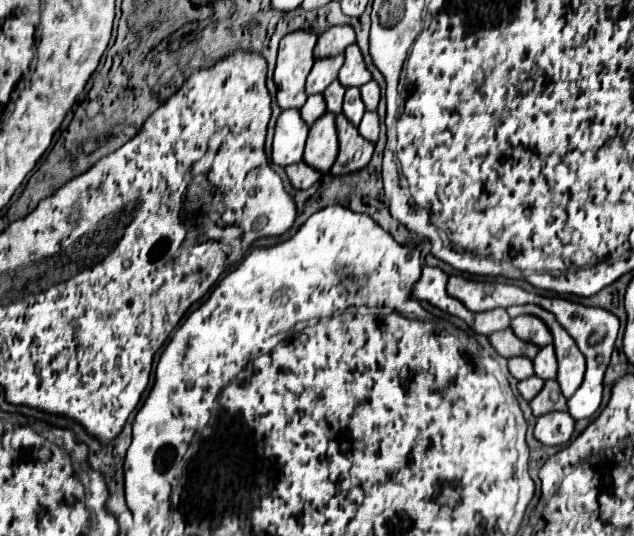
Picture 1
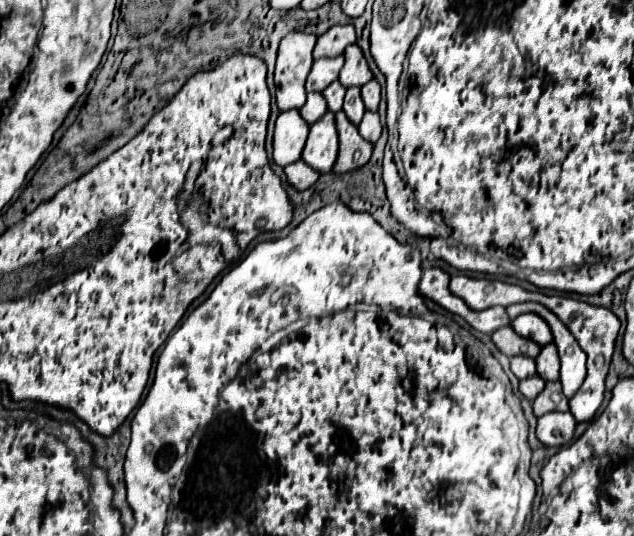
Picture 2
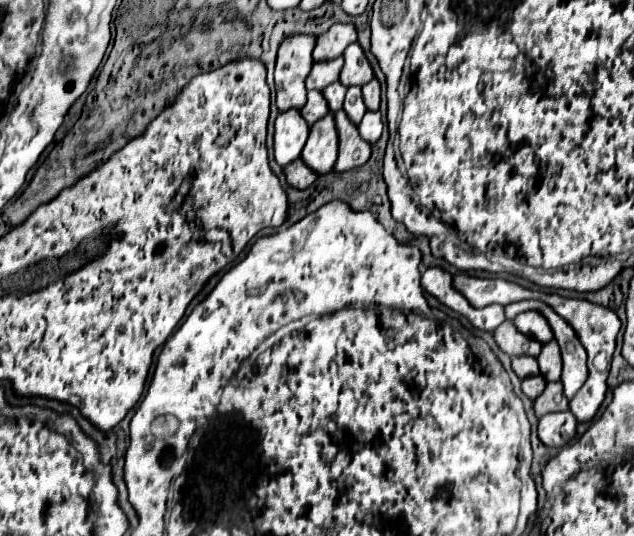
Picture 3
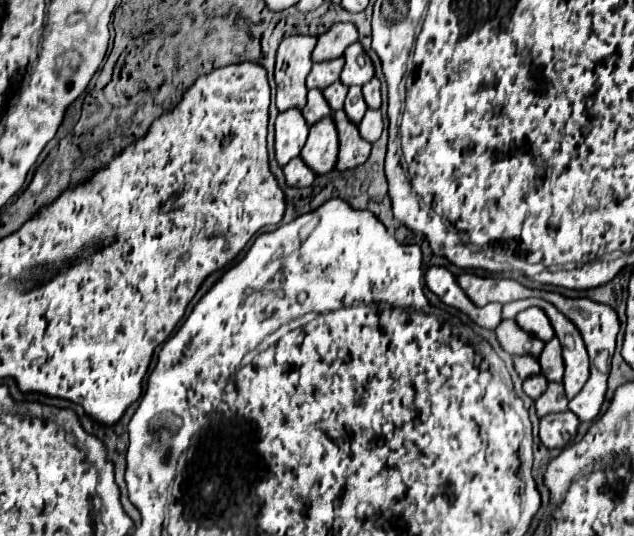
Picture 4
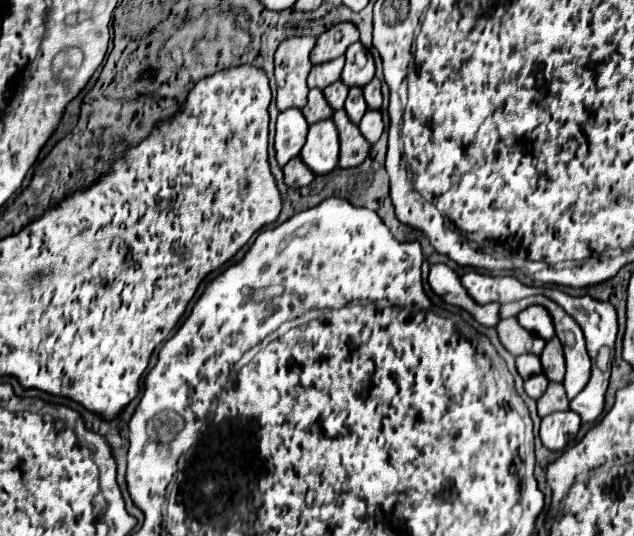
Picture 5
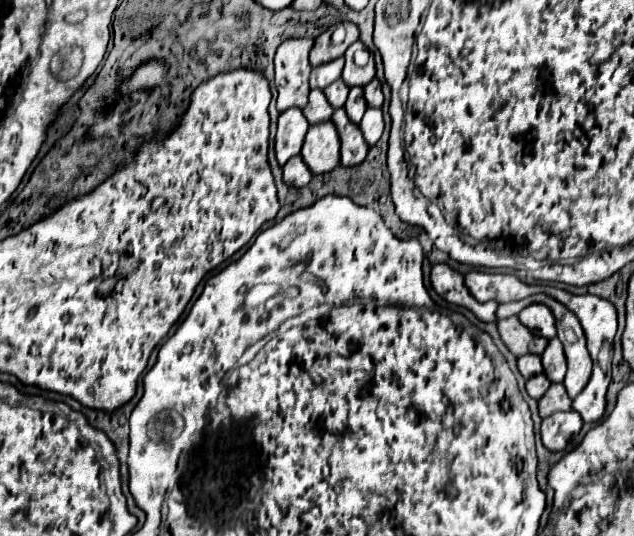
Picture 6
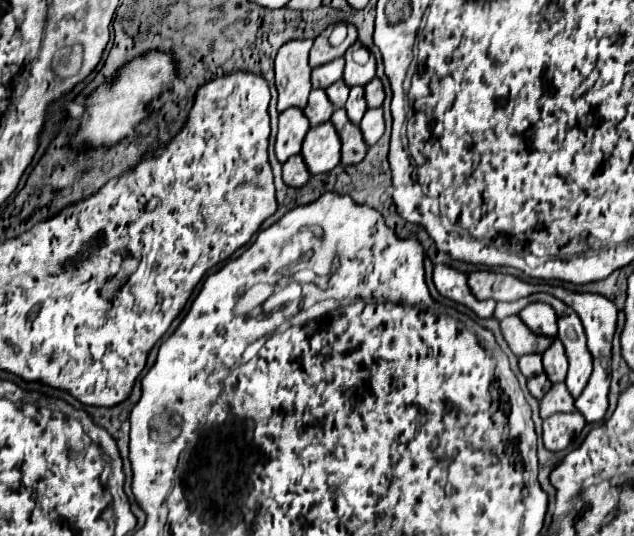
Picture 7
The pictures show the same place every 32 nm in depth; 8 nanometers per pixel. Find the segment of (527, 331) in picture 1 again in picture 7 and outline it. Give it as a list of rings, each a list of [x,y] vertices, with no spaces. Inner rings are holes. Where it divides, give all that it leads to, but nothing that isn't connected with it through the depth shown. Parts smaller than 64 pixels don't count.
[[[532,302],[520,312],[522,322],[536,334],[544,336],[556,336],[558,324],[556,324],[556,312],[552,306],[544,302]]]

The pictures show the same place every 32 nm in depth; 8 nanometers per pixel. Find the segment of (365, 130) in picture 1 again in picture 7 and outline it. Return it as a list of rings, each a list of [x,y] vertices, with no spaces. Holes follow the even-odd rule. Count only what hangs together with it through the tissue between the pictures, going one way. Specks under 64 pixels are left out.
[[[374,108],[374,110],[366,110],[362,122],[360,122],[360,130],[364,134],[364,140],[368,146],[374,146],[382,134],[384,134],[384,116],[382,116],[382,108]]]

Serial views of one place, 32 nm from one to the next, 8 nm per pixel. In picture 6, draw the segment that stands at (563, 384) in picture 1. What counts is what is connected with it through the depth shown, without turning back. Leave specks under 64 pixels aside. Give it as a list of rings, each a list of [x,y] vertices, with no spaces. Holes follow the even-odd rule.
[[[534,294],[534,296],[528,296],[528,298],[524,298],[524,300],[516,300],[516,302],[508,302],[508,304],[498,304],[496,316],[498,316],[498,320],[508,318],[508,316],[514,316],[514,314],[518,314],[520,310],[524,310],[528,304],[534,304],[534,302],[546,304],[546,306],[550,306],[552,312],[554,312],[556,328],[558,328],[558,338],[560,338],[560,342],[564,344],[564,352],[566,352],[566,358],[568,358],[568,374],[566,374],[566,378],[564,378],[564,386],[566,386],[566,390],[568,390],[568,396],[570,396],[570,398],[576,398],[576,396],[584,390],[584,386],[588,384],[590,372],[592,372],[592,358],[590,358],[588,350],[586,350],[586,336],[584,336],[584,332],[582,332],[582,326],[580,326],[580,322],[578,322],[576,314],[570,312],[568,308],[564,308],[564,304],[560,304],[558,300],[554,300],[554,298],[548,296],[548,294]]]

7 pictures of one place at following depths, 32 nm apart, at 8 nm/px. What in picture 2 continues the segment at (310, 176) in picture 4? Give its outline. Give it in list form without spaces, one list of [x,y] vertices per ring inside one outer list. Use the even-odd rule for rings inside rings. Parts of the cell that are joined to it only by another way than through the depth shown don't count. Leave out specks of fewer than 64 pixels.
[[[302,160],[288,164],[288,166],[284,168],[284,172],[286,172],[288,182],[290,182],[296,190],[306,190],[306,188],[310,188],[310,186],[318,180],[318,176],[320,176],[316,170],[312,170],[312,168],[310,168],[308,164],[304,164]]]

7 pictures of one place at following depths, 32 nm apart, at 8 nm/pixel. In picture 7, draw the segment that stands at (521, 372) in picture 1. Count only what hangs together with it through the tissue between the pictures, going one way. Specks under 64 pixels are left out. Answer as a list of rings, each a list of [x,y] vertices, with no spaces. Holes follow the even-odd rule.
[[[526,354],[520,358],[520,372],[526,376],[526,378],[532,378],[532,376],[538,376],[542,374],[542,356],[540,354]]]

